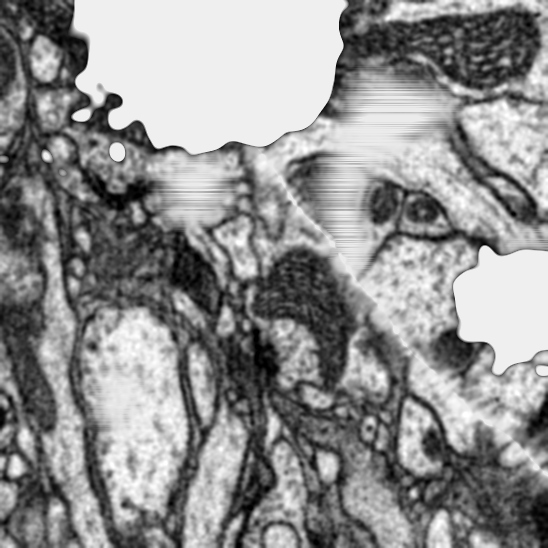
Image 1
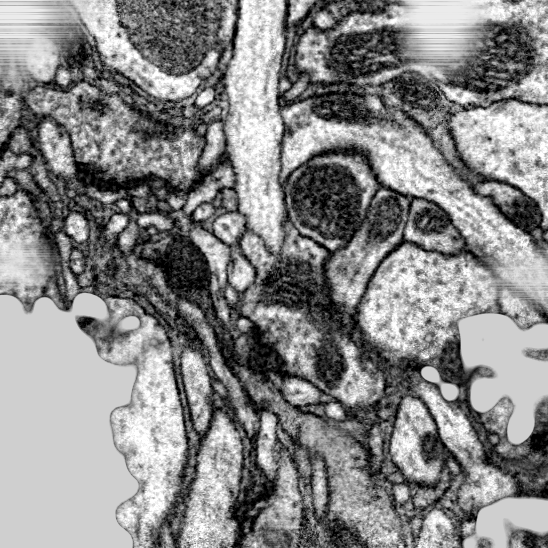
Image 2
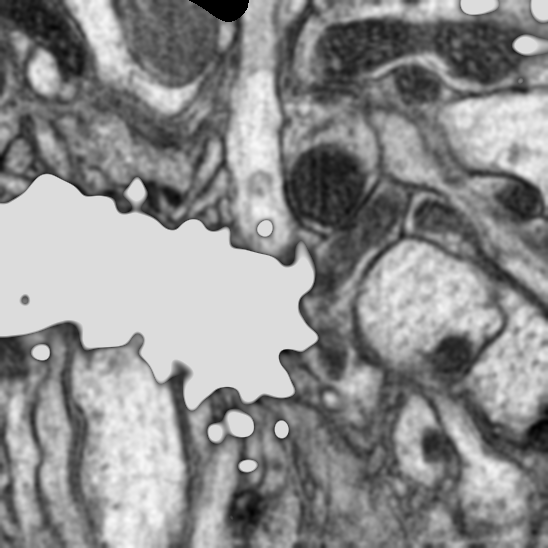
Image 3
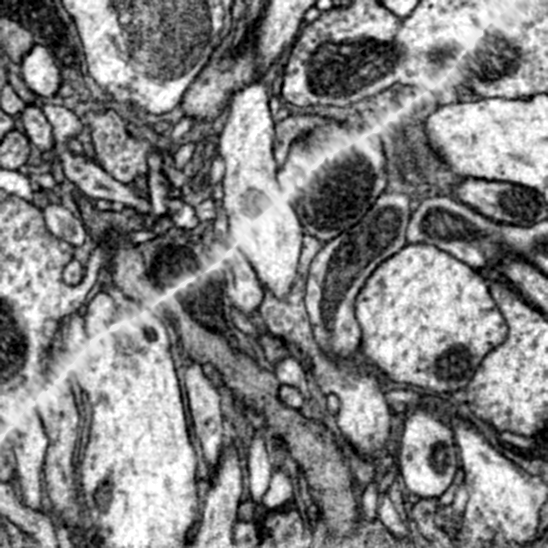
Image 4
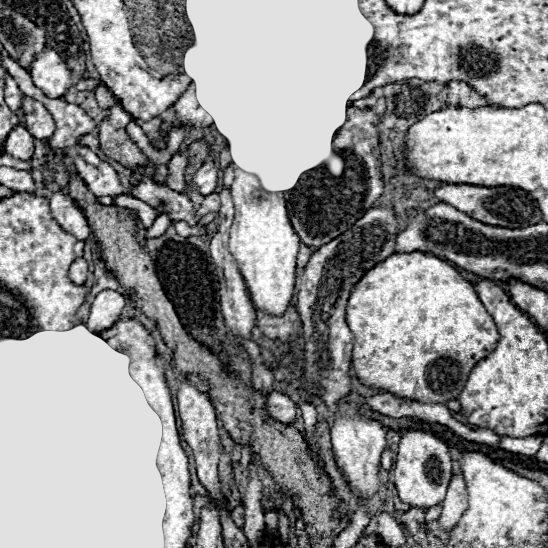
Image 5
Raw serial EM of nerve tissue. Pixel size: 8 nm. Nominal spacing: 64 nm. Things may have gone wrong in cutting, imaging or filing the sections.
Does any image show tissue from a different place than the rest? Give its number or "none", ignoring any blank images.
none

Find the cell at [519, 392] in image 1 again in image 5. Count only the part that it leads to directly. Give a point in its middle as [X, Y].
[516, 391]

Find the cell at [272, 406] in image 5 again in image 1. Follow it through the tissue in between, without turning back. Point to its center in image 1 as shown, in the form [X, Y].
[312, 398]

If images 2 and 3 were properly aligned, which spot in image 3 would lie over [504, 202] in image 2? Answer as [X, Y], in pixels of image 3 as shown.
[505, 191]

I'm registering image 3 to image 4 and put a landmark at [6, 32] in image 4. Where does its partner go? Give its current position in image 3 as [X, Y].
[11, 38]

